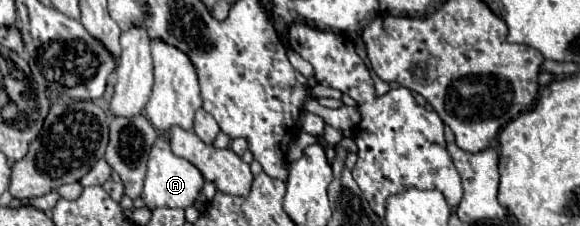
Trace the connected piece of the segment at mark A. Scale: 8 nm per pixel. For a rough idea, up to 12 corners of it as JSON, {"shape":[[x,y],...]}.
{"shape":[[165,138],[149,152],[141,194],[151,210],[187,208],[203,174]]}

